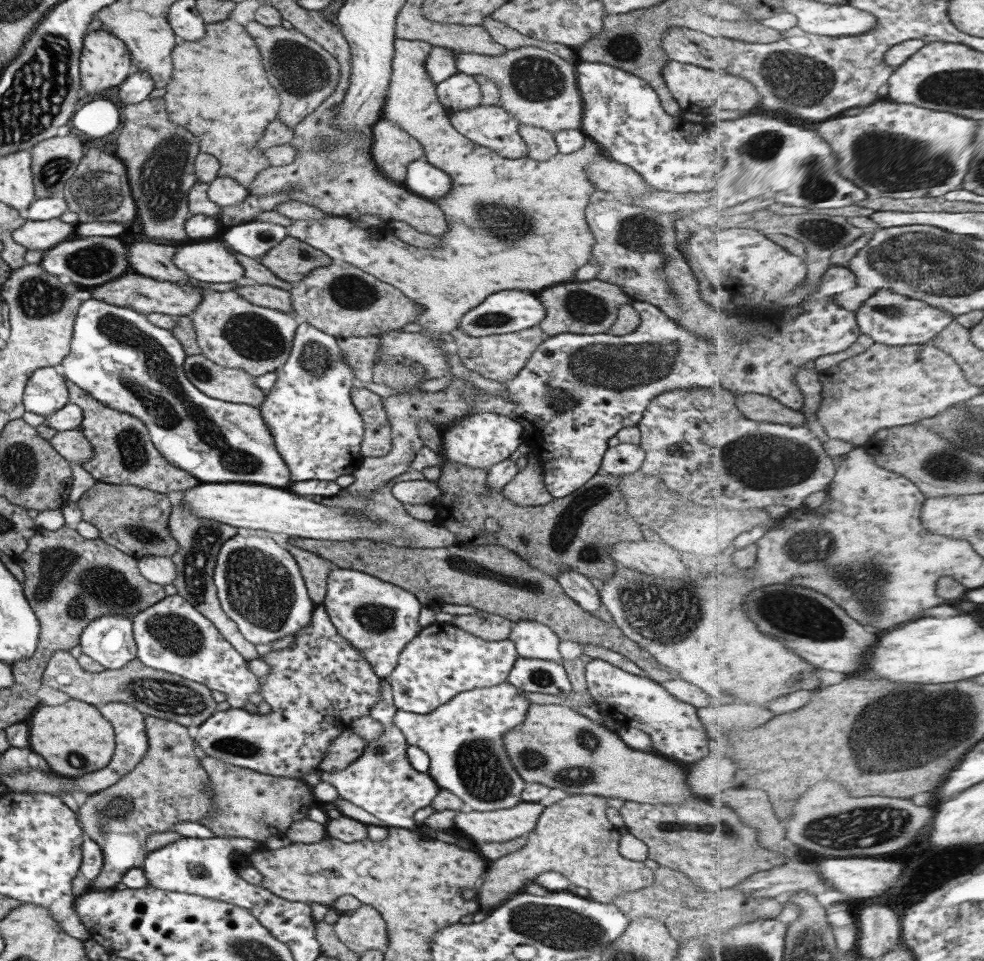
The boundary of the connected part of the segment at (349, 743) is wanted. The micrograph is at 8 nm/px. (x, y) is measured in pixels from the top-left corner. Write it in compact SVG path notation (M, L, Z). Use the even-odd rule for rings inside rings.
M349 728L343 729L328 745L328 749L322 755L322 760L316 768L318 772L325 773L344 770L363 753L365 746L364 739L357 736Z

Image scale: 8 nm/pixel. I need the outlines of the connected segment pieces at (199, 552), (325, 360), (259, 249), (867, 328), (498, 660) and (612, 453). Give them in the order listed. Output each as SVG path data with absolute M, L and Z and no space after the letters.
M181 500L174 505L170 505L170 515L167 523L169 534L175 540L177 551L170 556L173 566L175 566L175 579L173 586L176 593L184 598L199 614L209 619L209 622L219 631L219 634L247 661L255 660L258 654L255 652L255 645L247 642L237 629L236 624L223 612L220 607L216 588L213 584L212 574L215 566L216 556L219 547L229 538L237 534L237 528L221 522L215 522L211 518L201 518L193 516L189 508L183 508Z
M299 324L292 336L292 345L286 361L275 370L273 389L265 392L263 403L258 407L261 417L273 437L273 445L289 469L289 479L295 482L317 480L333 481L337 476L353 474L361 464L360 446L364 424L350 402L349 388L356 377L353 367L343 361L334 337L319 330Z
M256 220L223 229L221 241L243 256L259 259L285 238L285 227Z
M879 289L862 308L856 310L862 334L871 336L875 343L889 346L930 344L939 334L948 329L955 316L949 310L930 306L920 299L896 294L888 289Z
M435 621L423 627L413 640L409 640L403 646L397 664L384 680L389 683L396 710L405 710L405 712L415 714L429 714L429 712L435 710L438 706L444 705L451 697L460 692L487 688L487 686L497 686L501 682L506 682L507 673L511 670L517 657L517 650L515 650L513 642L508 638L498 641L486 641L465 632L465 630L459 630L457 626L451 626L450 623Z
M619 443L613 447L606 447L599 471L618 477L631 474L639 470L643 462L643 450L638 444Z

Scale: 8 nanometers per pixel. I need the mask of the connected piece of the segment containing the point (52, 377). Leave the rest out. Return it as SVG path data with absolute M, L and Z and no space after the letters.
M53 367L37 368L29 375L22 395L25 411L47 417L67 404L65 379Z

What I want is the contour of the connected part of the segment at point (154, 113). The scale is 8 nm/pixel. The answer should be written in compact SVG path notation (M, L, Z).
M163 97L145 98L137 104L124 105L118 117L123 127L115 138L115 157L125 166L130 194L137 210L135 224L140 225L147 238L188 241L184 231L185 220L191 215L187 193L196 183L193 165L199 152L198 138L169 120Z

